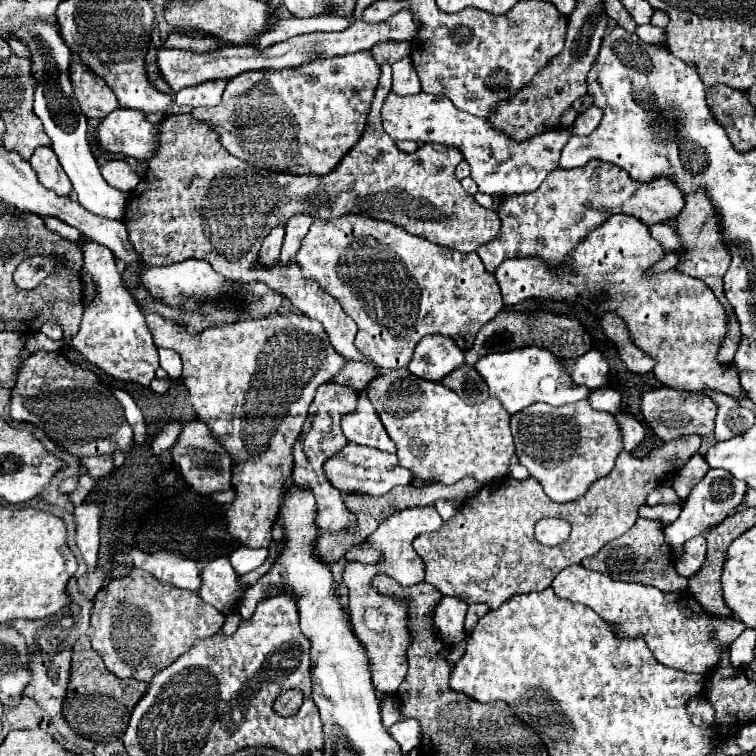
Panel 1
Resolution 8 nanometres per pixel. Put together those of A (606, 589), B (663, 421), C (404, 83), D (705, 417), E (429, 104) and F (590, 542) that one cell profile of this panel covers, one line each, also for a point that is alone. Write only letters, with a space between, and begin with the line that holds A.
A
B D
C
E
F

